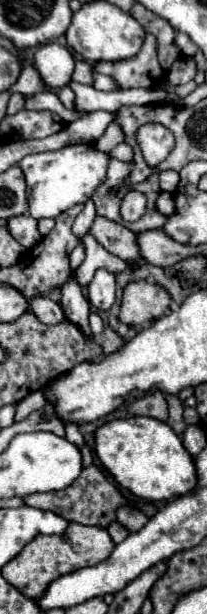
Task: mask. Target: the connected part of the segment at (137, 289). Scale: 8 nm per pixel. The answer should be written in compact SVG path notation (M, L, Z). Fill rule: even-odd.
M131 281L123 289L123 301L119 321L125 325L141 325L145 321L159 319L171 303L167 289L149 281Z

